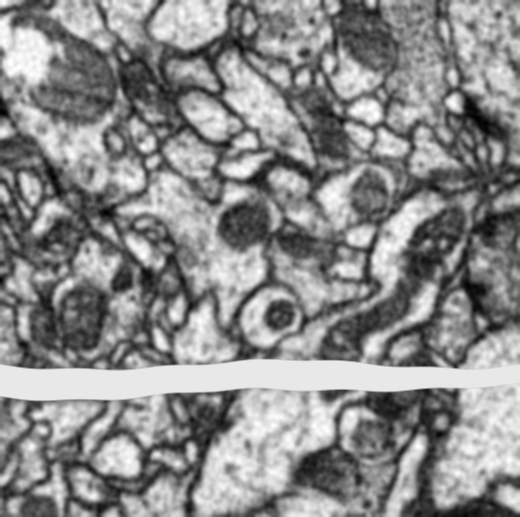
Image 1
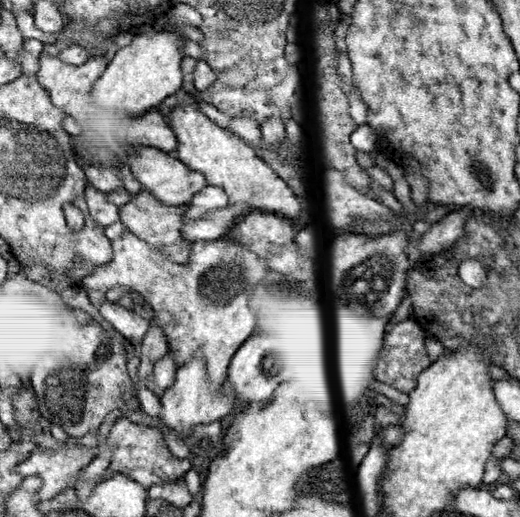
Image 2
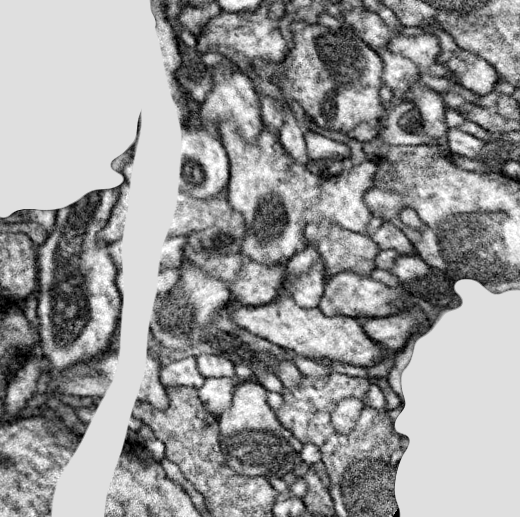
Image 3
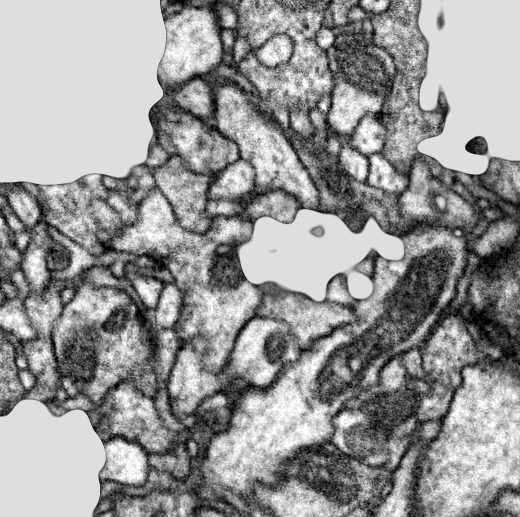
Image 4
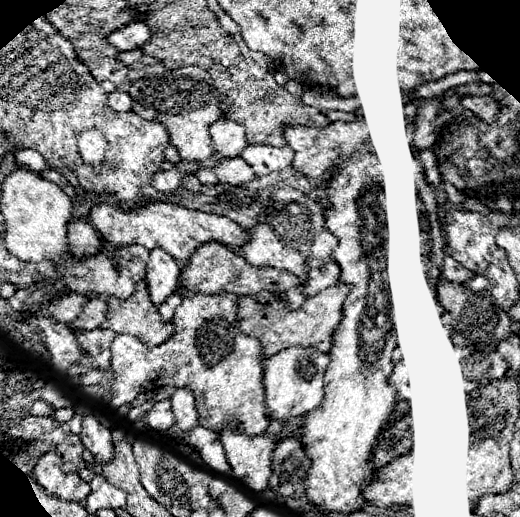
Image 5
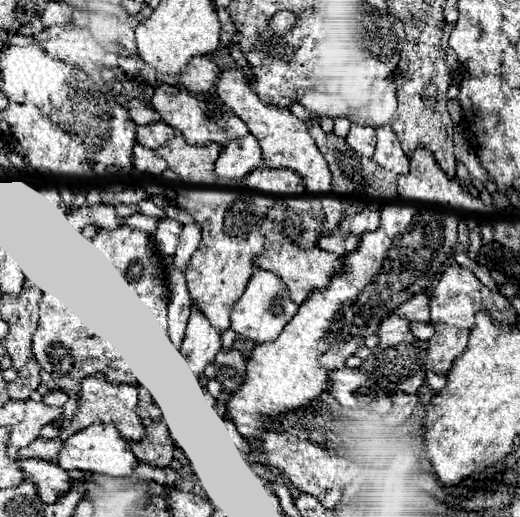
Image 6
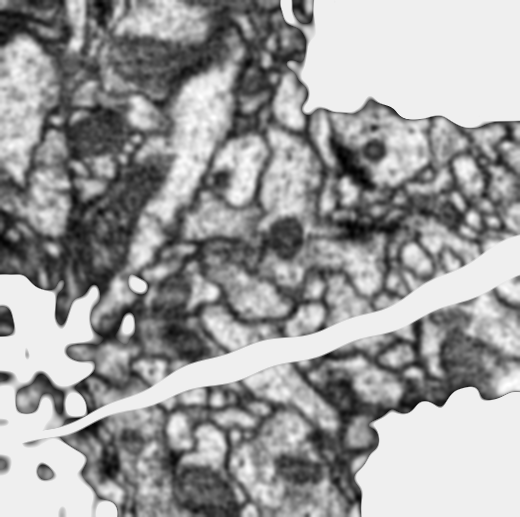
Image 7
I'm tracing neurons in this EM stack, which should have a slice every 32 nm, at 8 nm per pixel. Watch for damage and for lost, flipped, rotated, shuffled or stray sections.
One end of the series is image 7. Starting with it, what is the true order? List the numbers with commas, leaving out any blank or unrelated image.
7, 6, 5, 4, 3, 2, 1

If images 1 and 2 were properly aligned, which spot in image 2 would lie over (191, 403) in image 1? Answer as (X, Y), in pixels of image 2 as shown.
(187, 436)

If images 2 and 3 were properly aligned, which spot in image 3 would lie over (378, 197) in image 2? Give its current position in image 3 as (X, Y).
(86, 401)

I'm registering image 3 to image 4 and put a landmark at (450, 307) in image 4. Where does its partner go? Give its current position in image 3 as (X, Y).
(35, 298)

